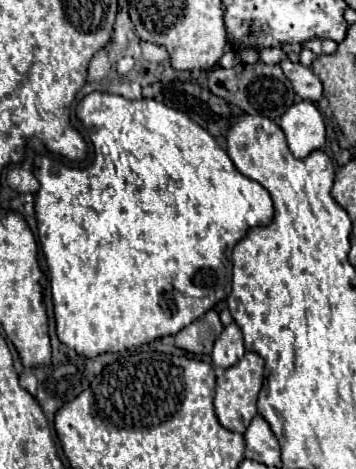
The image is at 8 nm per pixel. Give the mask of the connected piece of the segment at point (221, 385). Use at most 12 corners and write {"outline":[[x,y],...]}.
{"outline":[[246,352],[216,382],[220,424],[244,434],[256,416],[264,360]]}

